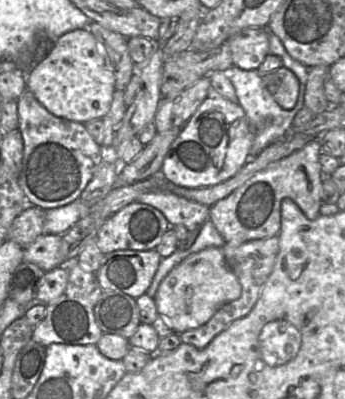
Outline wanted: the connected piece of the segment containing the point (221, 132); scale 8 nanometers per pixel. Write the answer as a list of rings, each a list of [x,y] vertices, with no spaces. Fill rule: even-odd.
[[[210,94],[171,144],[161,168],[169,184],[186,188],[215,186],[235,176],[249,160],[255,137],[243,108],[222,96]]]

